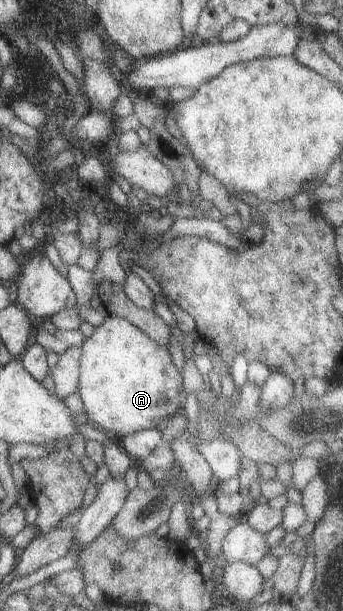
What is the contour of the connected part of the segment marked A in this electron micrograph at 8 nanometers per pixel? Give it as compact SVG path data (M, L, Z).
M104 318L92 335L85 338L80 348L76 393L82 401L84 420L104 431L109 437L119 440L124 436L144 429L157 428L161 421L177 414L185 403L181 376L170 360L167 347L156 345L140 329L120 319Z

